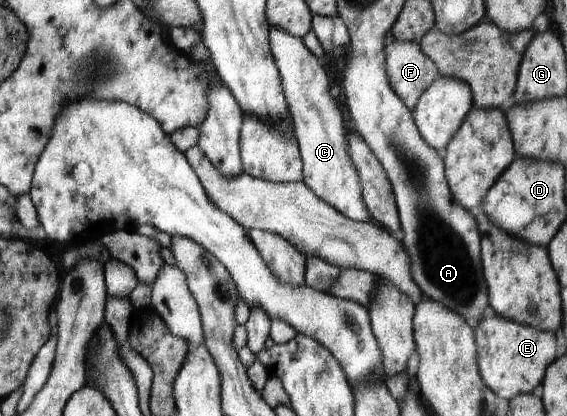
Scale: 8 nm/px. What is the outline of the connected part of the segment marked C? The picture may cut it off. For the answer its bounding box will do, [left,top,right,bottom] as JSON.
[270,26,370,222]

